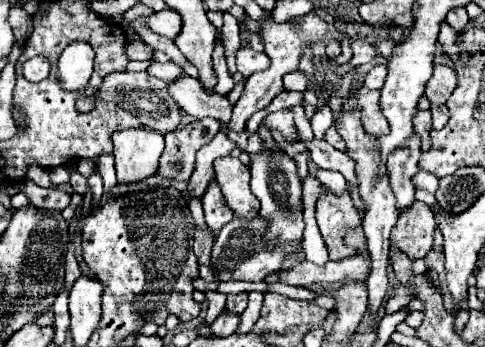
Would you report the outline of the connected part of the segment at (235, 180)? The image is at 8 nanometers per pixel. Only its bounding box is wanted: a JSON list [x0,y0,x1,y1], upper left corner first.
[214,156,260,218]

